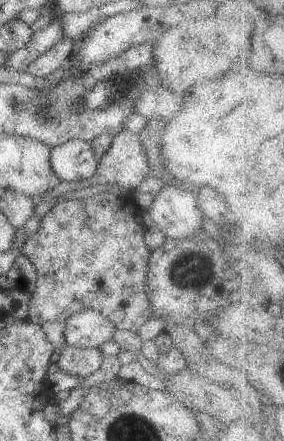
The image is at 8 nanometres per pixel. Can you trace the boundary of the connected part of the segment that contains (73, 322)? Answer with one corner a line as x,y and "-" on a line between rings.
91,309
73,313
64,323
65,344
77,348
99,349
116,331
112,322

